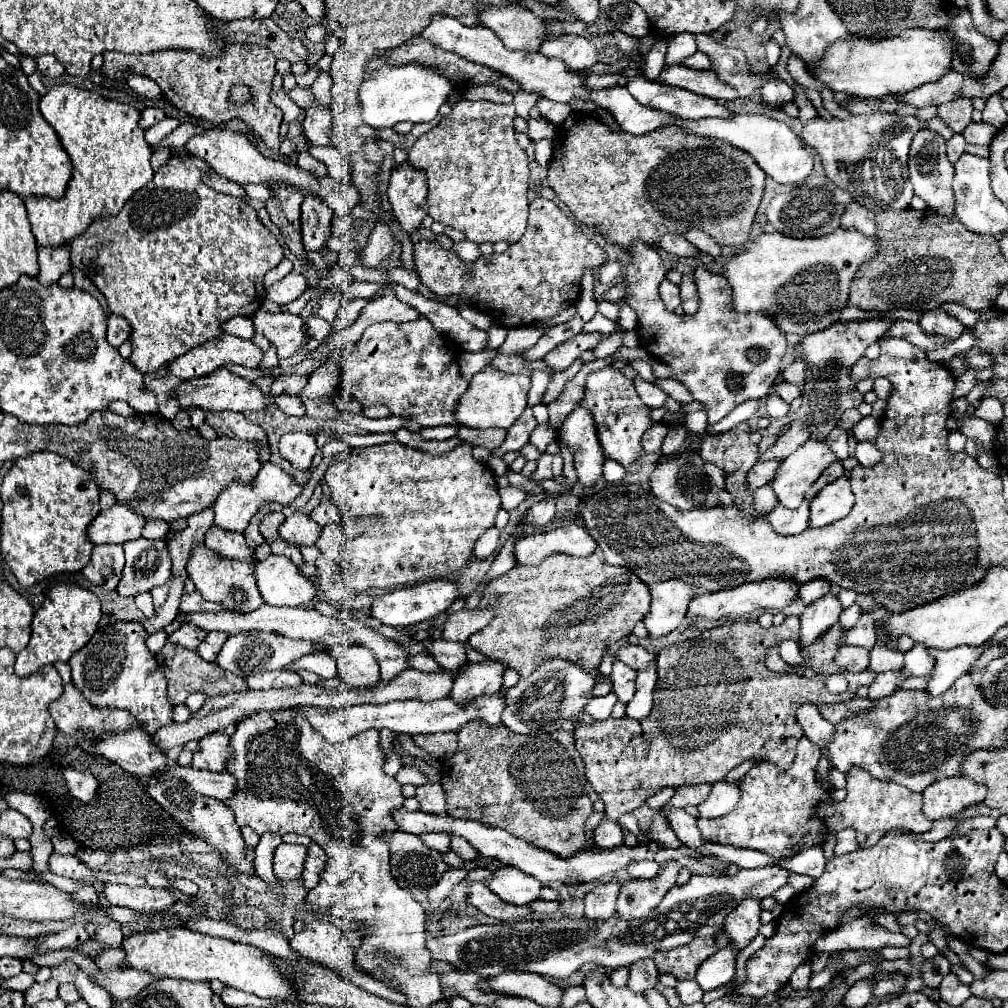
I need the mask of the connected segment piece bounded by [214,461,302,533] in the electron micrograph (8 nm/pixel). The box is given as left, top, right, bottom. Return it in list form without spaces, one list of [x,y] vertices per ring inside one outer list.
[[[266,461],[262,465],[262,469],[258,471],[254,483],[230,483],[230,487],[224,487],[220,497],[214,503],[214,523],[222,529],[228,531],[244,531],[252,519],[252,515],[258,513],[258,509],[266,503],[280,503],[280,505],[290,505],[298,495],[300,495],[302,487],[294,481],[292,475],[288,475],[284,469],[280,469],[278,465]]]

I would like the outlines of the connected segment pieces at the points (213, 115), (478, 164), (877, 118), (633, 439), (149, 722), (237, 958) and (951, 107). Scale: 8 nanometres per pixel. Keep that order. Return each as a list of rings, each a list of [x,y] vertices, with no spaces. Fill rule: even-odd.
[[[238,43],[238,45],[228,45],[226,51],[218,55],[218,59],[202,59],[202,55],[194,55],[192,51],[156,51],[146,55],[104,53],[102,71],[106,77],[118,79],[118,81],[124,79],[122,75],[124,69],[132,69],[138,75],[146,75],[154,79],[160,85],[162,95],[186,115],[212,125],[226,123],[228,119],[240,119],[246,125],[250,125],[272,151],[278,151],[282,111],[270,101],[272,79],[276,75],[274,63],[276,63],[276,57],[270,55],[266,47]],[[236,83],[244,83],[254,89],[252,103],[238,105],[238,107],[228,103],[228,91]]]
[[[458,101],[452,109],[452,113],[448,117],[444,117],[440,121],[438,127],[434,127],[432,131],[424,133],[422,137],[418,137],[414,141],[414,145],[410,147],[410,155],[408,161],[412,167],[424,169],[428,175],[428,215],[448,227],[454,227],[458,231],[462,231],[466,235],[468,241],[472,243],[496,243],[496,241],[506,241],[508,245],[518,243],[518,239],[522,237],[522,233],[526,231],[526,223],[528,223],[528,177],[530,177],[530,169],[528,169],[528,155],[518,147],[516,139],[514,139],[514,123],[512,119],[516,117],[514,111],[514,103],[492,103],[492,101]]]
[[[888,111],[850,115],[846,119],[816,117],[804,125],[802,139],[816,149],[826,177],[834,185],[850,191],[856,203],[878,213],[884,209],[906,209],[910,205],[914,191],[908,175],[908,147],[922,125],[916,117]]]
[[[606,367],[606,369],[590,373],[588,379],[586,379],[586,395],[584,395],[580,405],[590,409],[590,413],[594,415],[596,429],[598,429],[598,439],[602,443],[602,449],[604,449],[606,457],[610,457],[610,459],[618,461],[620,465],[628,467],[642,455],[640,437],[656,421],[650,417],[652,409],[642,405],[638,393],[634,389],[634,381],[628,379],[620,369]]]
[[[112,623],[98,629],[92,639],[70,657],[68,665],[72,669],[72,683],[82,691],[88,703],[96,707],[128,709],[144,731],[154,733],[174,723],[174,707],[166,701],[166,675],[162,667],[158,667],[156,655],[146,647],[146,637],[142,623]]]
[[[166,927],[160,931],[134,933],[122,943],[122,947],[126,951],[126,965],[130,969],[148,971],[160,979],[164,977],[188,981],[218,979],[226,987],[240,989],[258,997],[296,999],[294,991],[286,987],[286,975],[278,971],[278,957],[248,943],[234,943],[230,939],[194,933],[184,927]]]
[[[954,99],[954,103],[944,103],[938,107],[938,115],[954,133],[962,133],[964,127],[972,123],[972,109],[974,107],[970,99]]]

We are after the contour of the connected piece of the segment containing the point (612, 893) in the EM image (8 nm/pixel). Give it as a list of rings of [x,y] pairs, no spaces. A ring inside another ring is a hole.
[[[612,879],[608,883],[598,883],[584,897],[584,917],[586,919],[610,919],[616,913],[616,897],[620,891],[620,881]]]

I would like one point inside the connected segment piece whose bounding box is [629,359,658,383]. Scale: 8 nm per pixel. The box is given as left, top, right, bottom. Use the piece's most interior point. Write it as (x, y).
(645, 369)

